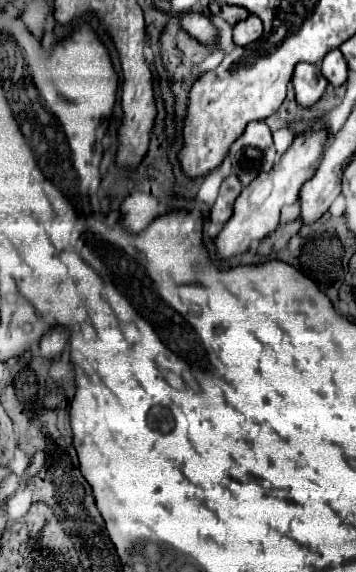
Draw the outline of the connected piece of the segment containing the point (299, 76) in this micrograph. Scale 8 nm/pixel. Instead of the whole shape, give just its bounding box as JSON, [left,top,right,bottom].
[292,63,328,107]

